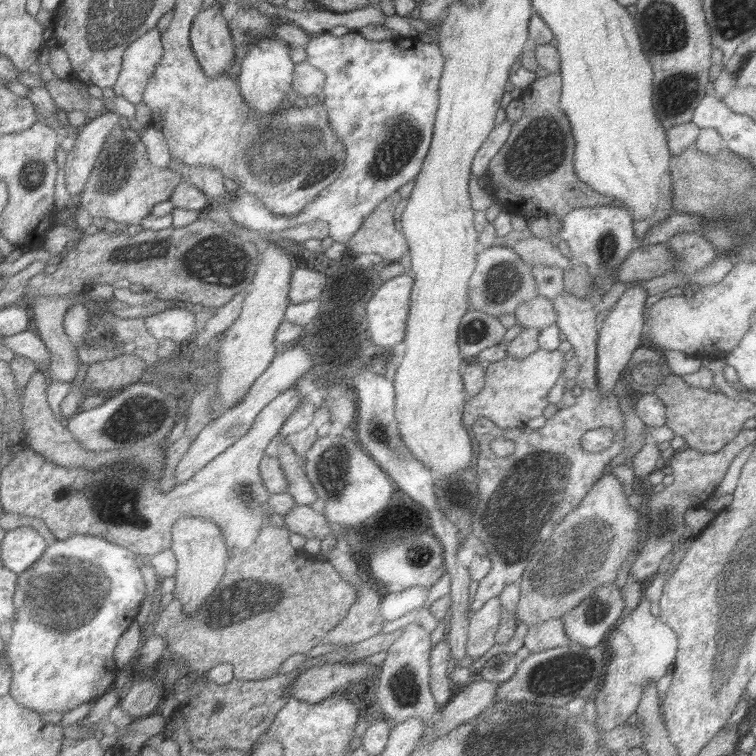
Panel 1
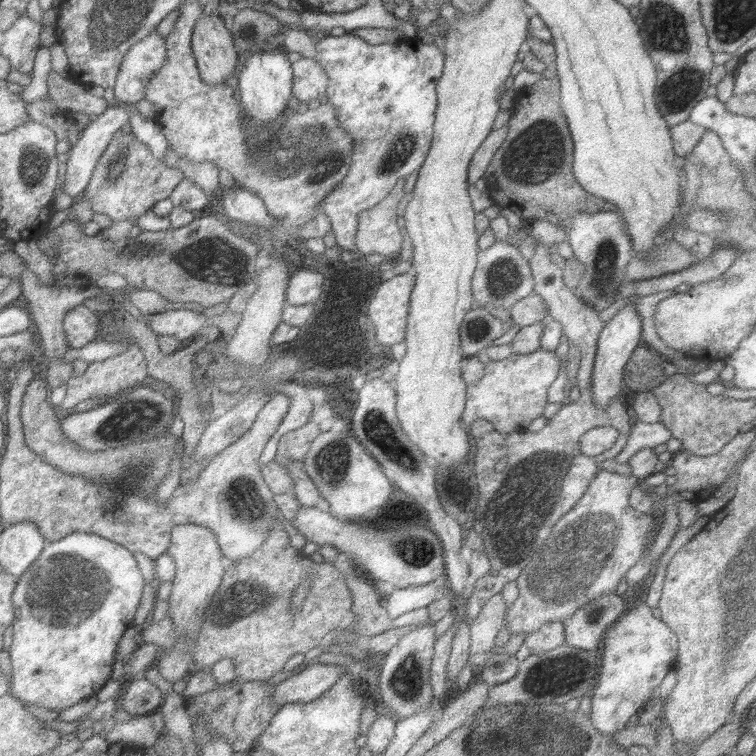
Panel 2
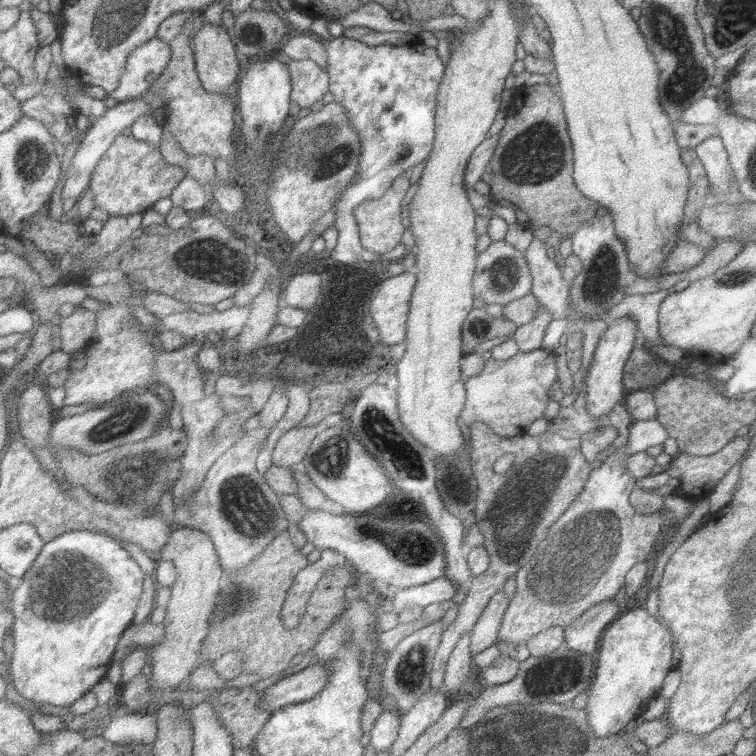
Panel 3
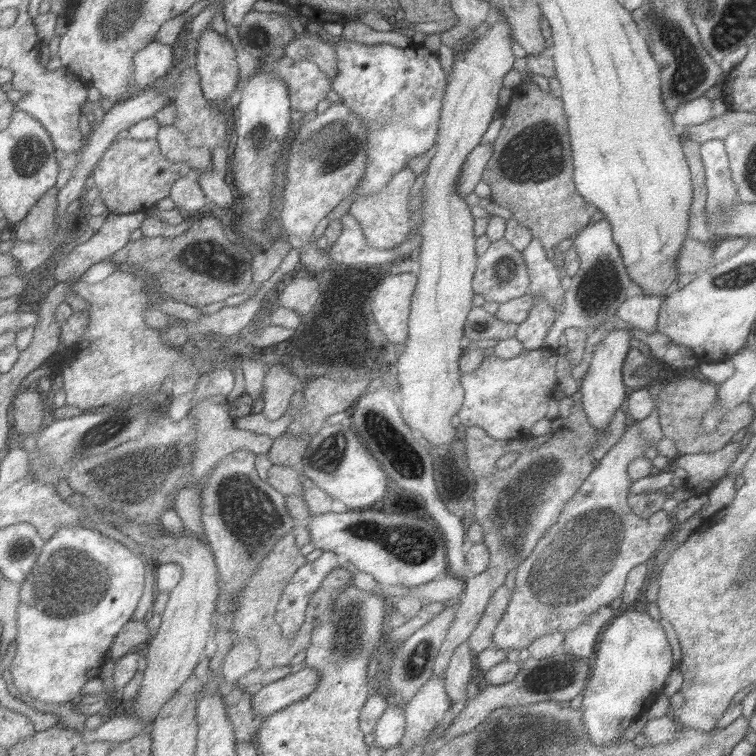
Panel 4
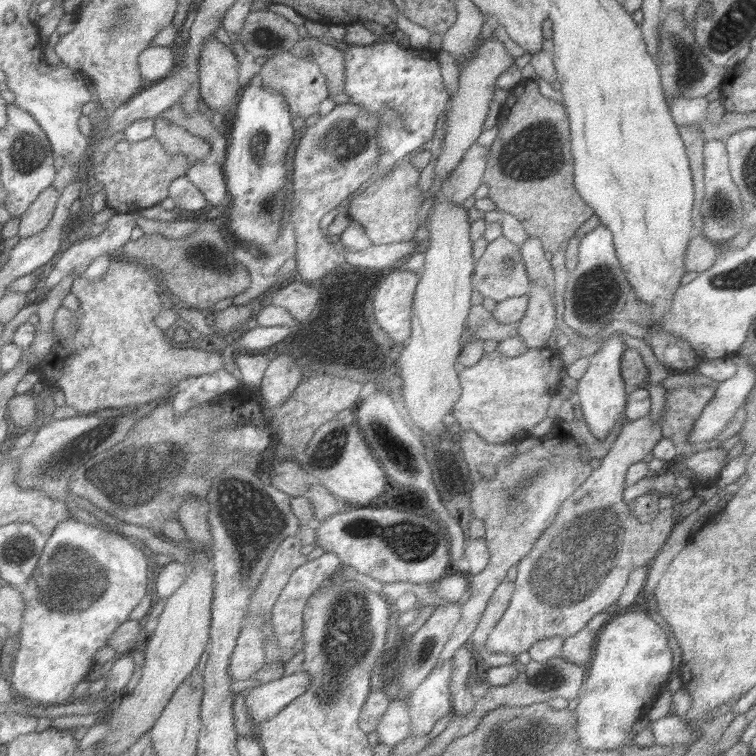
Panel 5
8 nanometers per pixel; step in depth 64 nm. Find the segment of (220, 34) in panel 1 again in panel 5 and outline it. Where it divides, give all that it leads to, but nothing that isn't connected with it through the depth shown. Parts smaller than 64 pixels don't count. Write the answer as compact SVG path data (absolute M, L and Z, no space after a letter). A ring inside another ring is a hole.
M217 36L209 38L201 50L199 80L203 102L215 116L221 116L241 90L239 58L233 48L225 46Z

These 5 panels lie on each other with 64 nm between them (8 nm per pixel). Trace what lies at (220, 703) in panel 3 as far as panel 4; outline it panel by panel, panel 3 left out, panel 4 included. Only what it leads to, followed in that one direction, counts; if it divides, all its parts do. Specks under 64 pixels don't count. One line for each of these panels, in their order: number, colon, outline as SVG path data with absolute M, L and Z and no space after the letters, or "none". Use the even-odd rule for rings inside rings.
4: M237 686L233 692L229 692L225 696L225 704L229 708L229 722L233 724L235 728L235 736L237 736L237 744L251 744L251 740L255 736L259 736L261 732L261 726L267 718L261 718L261 714L255 712L255 706L253 706L253 698L247 688L241 688Z

